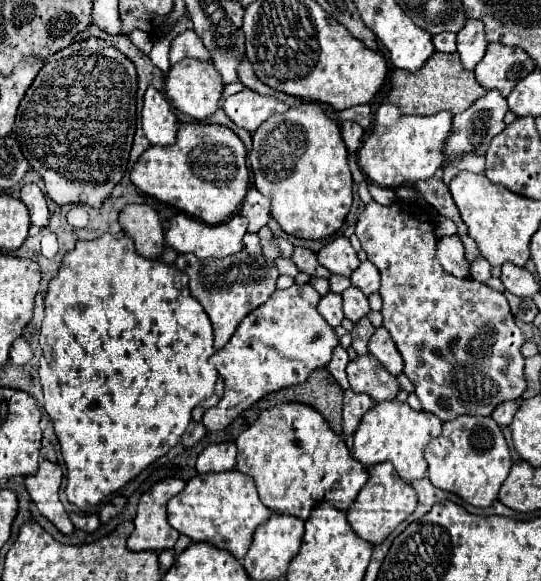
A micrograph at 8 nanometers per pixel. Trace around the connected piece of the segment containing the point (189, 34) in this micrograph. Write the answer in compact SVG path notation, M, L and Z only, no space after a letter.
M185 30L181 32L169 48L169 62L171 66L177 64L183 58L199 58L199 60L211 60L209 52L205 50L203 42L199 40L199 36L193 30Z

